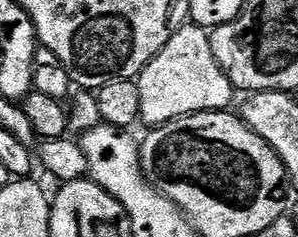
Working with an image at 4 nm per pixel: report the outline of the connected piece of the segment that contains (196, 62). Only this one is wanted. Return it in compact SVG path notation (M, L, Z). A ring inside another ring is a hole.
M186 23L173 33L163 51L137 78L140 87L140 124L166 125L192 113L228 110L235 90L211 51L210 34L200 25Z

